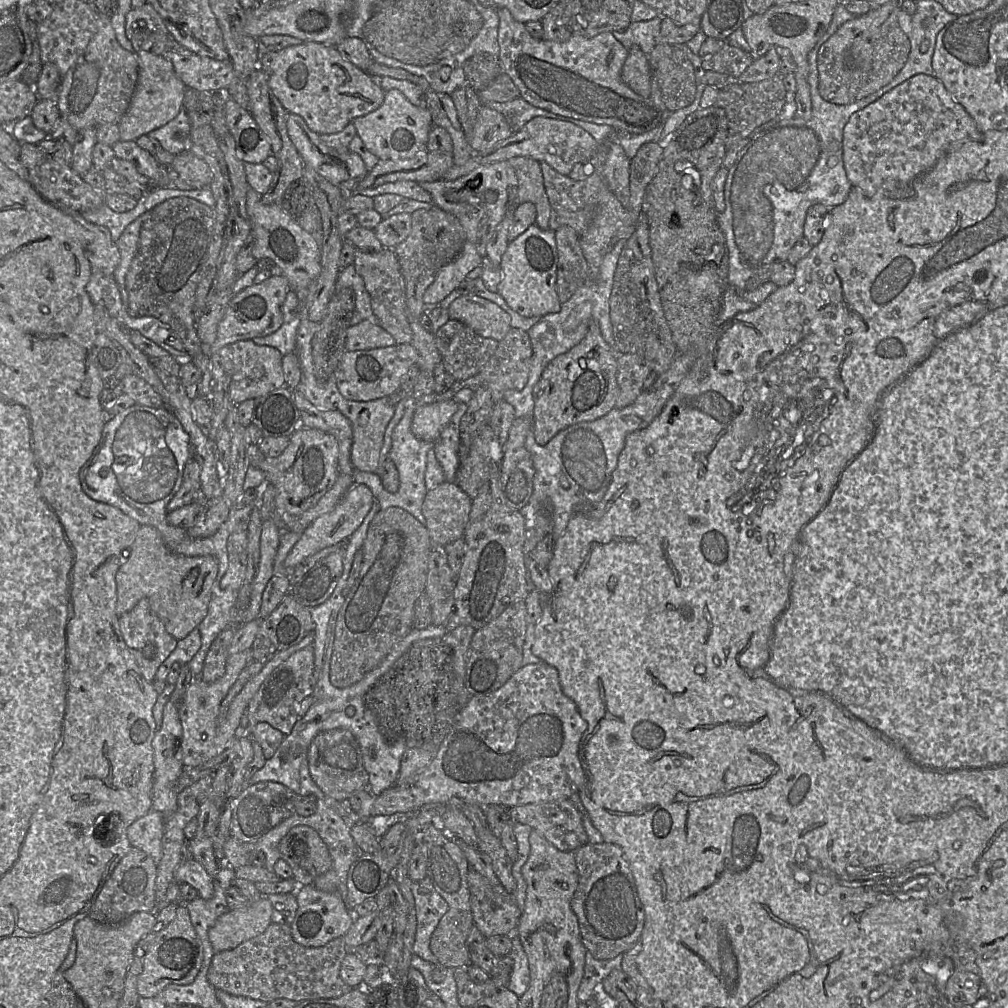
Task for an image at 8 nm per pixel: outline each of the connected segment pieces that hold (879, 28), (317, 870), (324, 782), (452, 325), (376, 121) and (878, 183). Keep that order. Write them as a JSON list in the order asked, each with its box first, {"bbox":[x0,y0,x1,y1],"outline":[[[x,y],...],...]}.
[{"bbox":[818,2,911,105],"outline":[[[900,2],[873,7],[868,13],[842,24],[818,53],[818,91],[827,102],[849,105],[888,85],[905,66],[911,44],[901,30],[897,14]]]},{"bbox":[279,825,332,886],"outline":[[[299,825],[291,828],[279,844],[280,857],[291,867],[293,879],[298,886],[313,885],[315,879],[324,874],[332,865],[327,845],[316,830]]]},{"bbox":[307,728,369,802],"outline":[[[336,728],[319,733],[309,746],[307,762],[312,780],[330,798],[347,802],[354,792],[368,789],[369,775],[364,767],[361,747],[347,729]]]},{"bbox":[435,319,499,382],"outline":[[[449,319],[435,333],[442,361],[457,382],[479,374],[499,341],[483,337],[464,323]]]},{"bbox":[352,89,433,160],"outline":[[[397,89],[386,91],[379,108],[354,118],[352,123],[365,147],[381,160],[412,158],[417,154],[428,152],[428,134],[433,126],[431,113],[426,107],[410,103]]]},{"bbox":[843,74,983,195],"outline":[[[917,74],[850,116],[843,133],[843,163],[851,185],[867,195],[875,195],[887,185],[910,183],[932,169],[959,143],[982,139],[983,132],[965,108],[951,96],[944,84],[936,77]]]}]

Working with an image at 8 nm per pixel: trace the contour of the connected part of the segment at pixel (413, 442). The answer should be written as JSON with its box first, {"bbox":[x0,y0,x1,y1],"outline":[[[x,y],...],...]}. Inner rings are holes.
{"bbox":[353,397,435,526],"outline":[[[411,397],[411,404],[409,404],[409,406],[406,408],[403,417],[401,418],[400,422],[396,425],[392,434],[392,446],[389,452],[389,459],[394,463],[399,474],[400,485],[398,491],[395,493],[390,493],[386,491],[382,485],[382,480],[380,475],[375,472],[364,472],[355,469],[353,473],[353,478],[355,484],[364,484],[371,490],[375,501],[380,505],[381,509],[387,509],[389,507],[402,508],[407,512],[409,512],[411,515],[413,515],[419,522],[421,522],[423,525],[426,526],[426,519],[422,512],[424,499],[428,492],[425,485],[425,472],[427,466],[427,454],[430,450],[434,448],[435,442],[427,442],[420,440],[413,434],[411,430],[411,424],[416,409],[417,406],[415,404],[412,404],[412,397]]]}

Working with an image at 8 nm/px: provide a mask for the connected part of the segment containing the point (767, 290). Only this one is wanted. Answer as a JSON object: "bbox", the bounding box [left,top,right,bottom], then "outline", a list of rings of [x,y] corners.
{"bbox":[717,281,778,323],"outline":[[[767,281],[751,291],[742,291],[727,286],[722,296],[722,305],[717,317],[717,323],[724,323],[740,312],[756,308],[766,300],[777,287],[778,286],[772,281]]]}

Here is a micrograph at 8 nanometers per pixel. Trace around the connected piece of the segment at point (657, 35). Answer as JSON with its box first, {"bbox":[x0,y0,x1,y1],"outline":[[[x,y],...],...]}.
{"bbox":[612,16,667,55],"outline":[[[661,16],[646,21],[631,22],[622,31],[612,31],[613,36],[626,49],[638,46],[642,52],[648,55],[658,43],[667,43],[661,36]]]}

